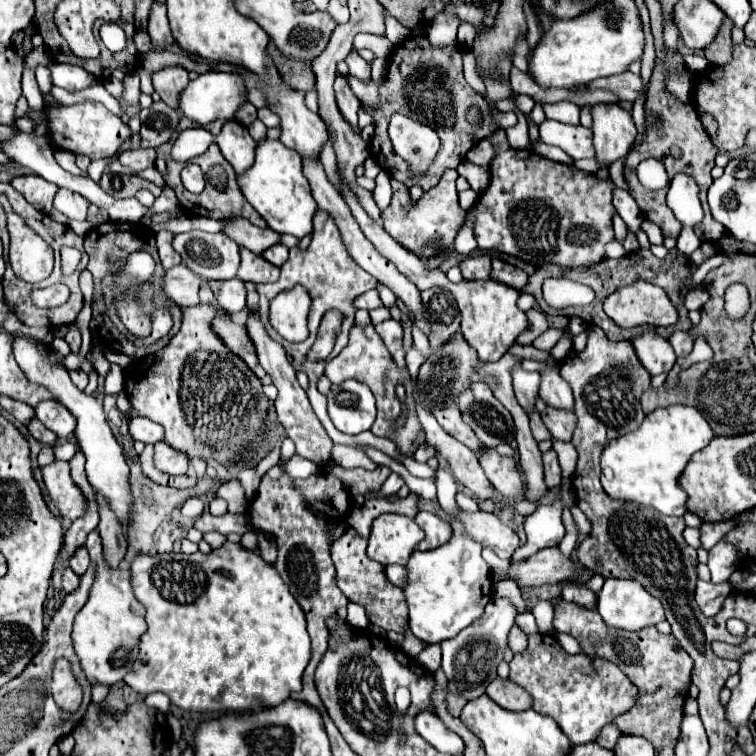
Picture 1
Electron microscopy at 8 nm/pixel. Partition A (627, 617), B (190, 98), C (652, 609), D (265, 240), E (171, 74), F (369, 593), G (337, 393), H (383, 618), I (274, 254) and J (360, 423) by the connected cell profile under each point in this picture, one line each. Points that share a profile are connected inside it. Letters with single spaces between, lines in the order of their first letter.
A C
B
D
E
F H
G J
I

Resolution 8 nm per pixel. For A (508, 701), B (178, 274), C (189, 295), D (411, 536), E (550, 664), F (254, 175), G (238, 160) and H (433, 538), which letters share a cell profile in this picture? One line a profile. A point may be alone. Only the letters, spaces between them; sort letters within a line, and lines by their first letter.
A
B C
D
E
F
G
H

